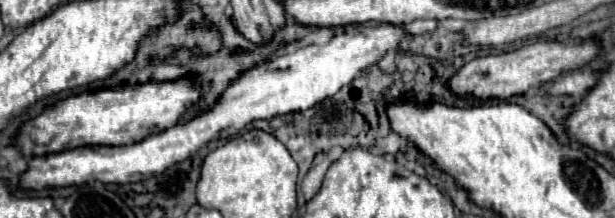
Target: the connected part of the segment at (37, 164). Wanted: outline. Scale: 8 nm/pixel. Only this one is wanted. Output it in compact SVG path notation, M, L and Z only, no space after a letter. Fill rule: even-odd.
M361 24L347 34L335 36L327 44L309 44L287 56L275 54L259 66L245 70L229 84L209 110L203 110L191 120L163 130L161 134L151 134L149 138L129 146L81 146L77 150L33 158L27 172L21 176L21 186L41 190L45 186L85 184L91 178L105 184L127 184L163 174L175 162L183 162L193 156L207 142L231 138L257 118L271 120L281 114L301 112L327 96L337 94L361 70L379 62L389 50L397 50L405 36L407 32L393 24L383 24L379 28Z

